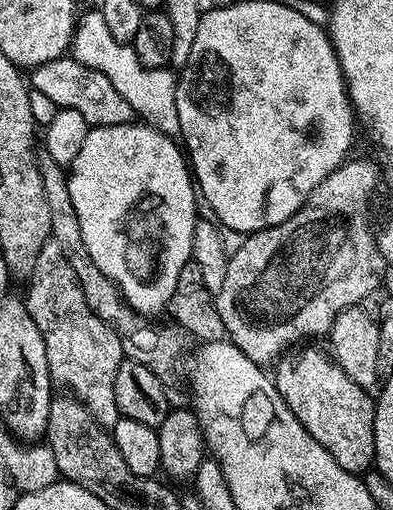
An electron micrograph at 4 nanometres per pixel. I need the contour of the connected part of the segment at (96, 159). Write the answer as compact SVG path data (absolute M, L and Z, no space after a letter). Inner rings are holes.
M147 123L98 125L89 128L86 143L82 143L82 151L78 151L78 159L72 161L67 174L70 203L74 203L82 239L90 259L94 259L94 267L99 267L102 275L110 275L130 307L149 315L156 315L159 309L161 312L176 294L182 267L193 260L198 189L185 150Z

